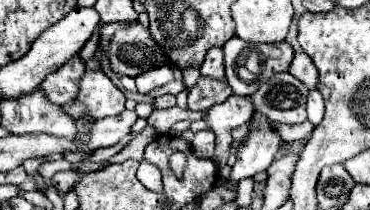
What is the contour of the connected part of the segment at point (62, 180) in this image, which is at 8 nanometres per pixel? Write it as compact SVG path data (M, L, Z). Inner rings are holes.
M64 170L64 172L56 172L52 176L52 184L58 192L66 194L72 190L72 184L78 184L78 180L84 176L84 172L78 172L78 170Z

